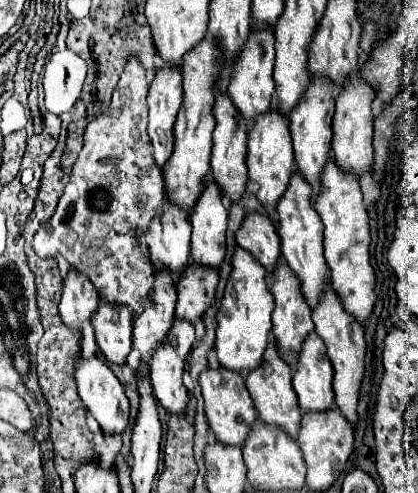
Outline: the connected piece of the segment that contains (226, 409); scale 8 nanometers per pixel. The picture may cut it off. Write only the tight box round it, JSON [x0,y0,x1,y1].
[199,365,257,445]

